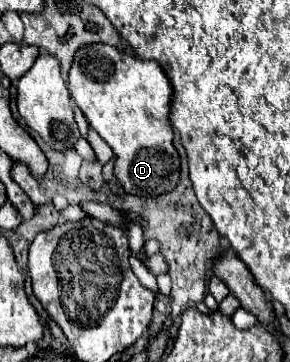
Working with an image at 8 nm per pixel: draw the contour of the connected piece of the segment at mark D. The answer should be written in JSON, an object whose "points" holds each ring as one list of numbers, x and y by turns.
{"points":[[90,44,76,52,68,90,80,110,86,114,88,124,104,138,104,142,114,150,114,176,122,184,124,192,134,196,162,196,172,192,180,180,180,156,174,148,174,130,170,128,170,102,172,102,172,84,158,62,140,60,128,56,108,44]]}

